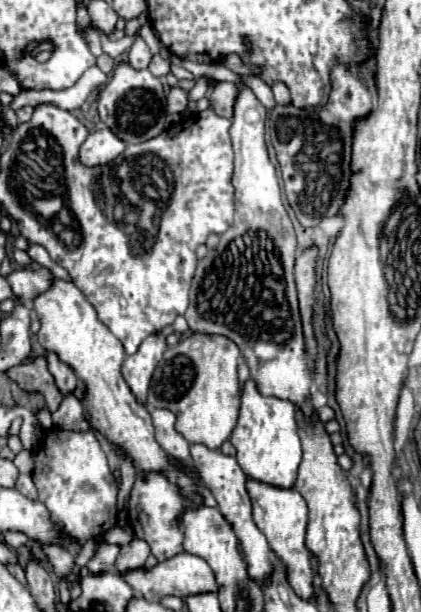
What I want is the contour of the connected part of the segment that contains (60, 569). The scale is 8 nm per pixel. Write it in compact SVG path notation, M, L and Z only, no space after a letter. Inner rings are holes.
M44 545L44 551L48 555L50 565L54 567L54 573L60 579L66 577L66 575L70 575L70 571L74 569L74 557L66 549L62 549L58 545Z

